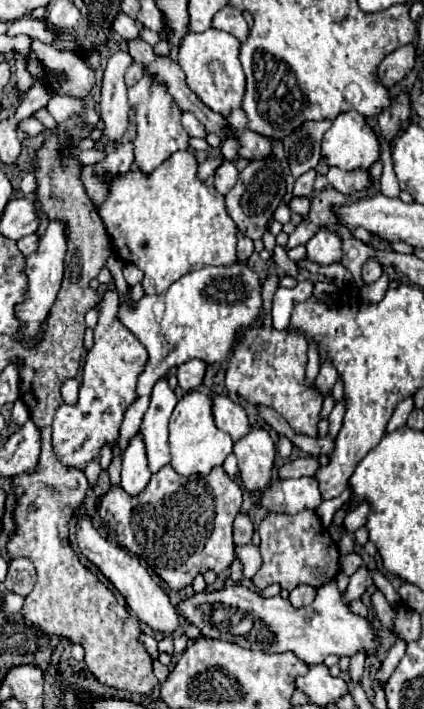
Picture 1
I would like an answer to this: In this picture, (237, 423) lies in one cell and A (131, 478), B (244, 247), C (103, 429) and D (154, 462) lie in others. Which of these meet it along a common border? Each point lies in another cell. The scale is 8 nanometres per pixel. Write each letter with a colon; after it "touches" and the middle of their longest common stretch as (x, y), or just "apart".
A: apart
B: apart
C: apart
D: apart

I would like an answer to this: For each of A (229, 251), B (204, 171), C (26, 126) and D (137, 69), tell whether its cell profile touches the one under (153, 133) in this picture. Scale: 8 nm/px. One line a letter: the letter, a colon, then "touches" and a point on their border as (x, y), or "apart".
A: touches (163, 161)
B: apart
C: apart
D: touches (136, 81)

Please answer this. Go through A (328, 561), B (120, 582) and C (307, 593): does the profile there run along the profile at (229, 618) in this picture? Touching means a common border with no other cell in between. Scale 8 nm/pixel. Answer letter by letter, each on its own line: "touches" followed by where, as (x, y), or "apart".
A: touches (325, 582)
B: touches (178, 614)
C: touches (303, 605)

